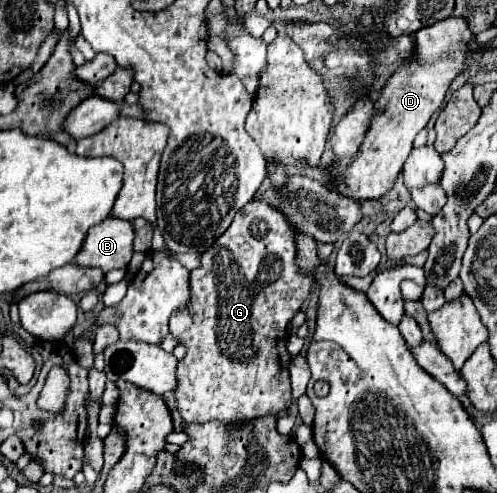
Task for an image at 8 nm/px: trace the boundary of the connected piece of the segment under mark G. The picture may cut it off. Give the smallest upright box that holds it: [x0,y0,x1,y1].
[169,201,313,423]

